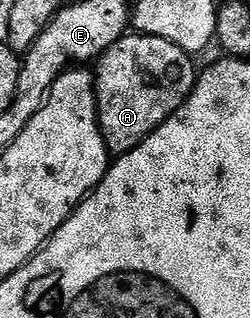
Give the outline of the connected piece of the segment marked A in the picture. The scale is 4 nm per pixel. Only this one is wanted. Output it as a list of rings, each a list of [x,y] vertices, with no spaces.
[[[144,35],[123,36],[100,57],[95,65],[97,124],[110,154],[131,152],[188,101],[199,76],[198,70],[193,70],[193,61],[175,43]]]

